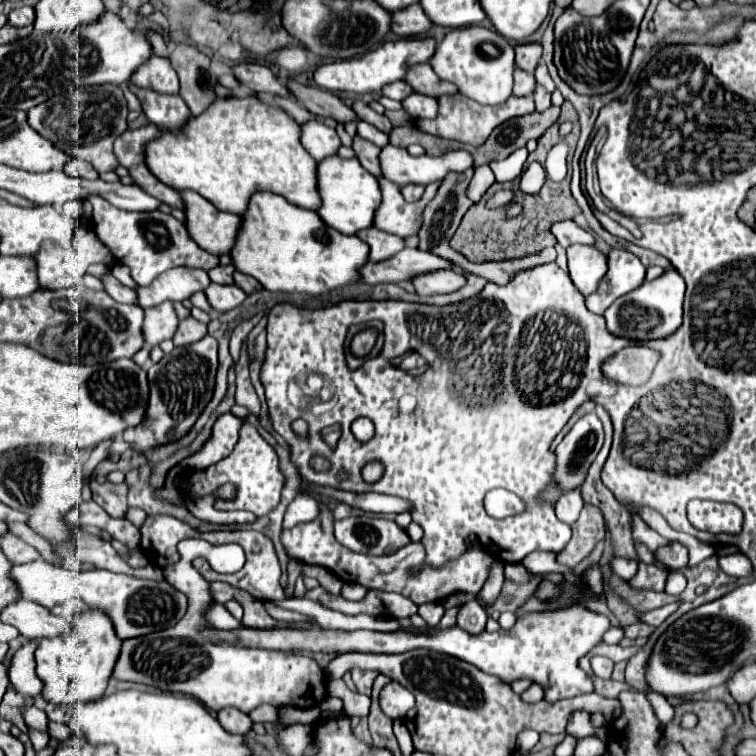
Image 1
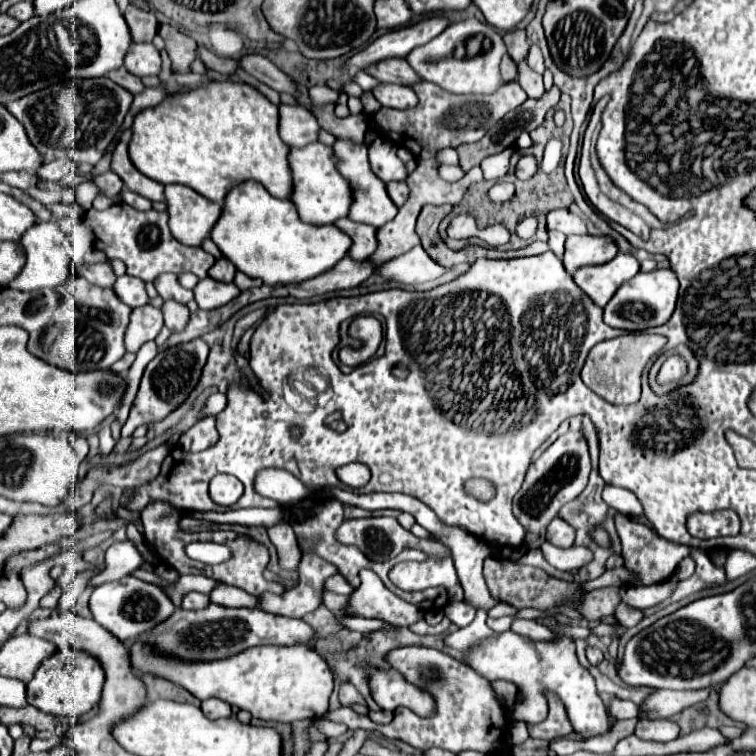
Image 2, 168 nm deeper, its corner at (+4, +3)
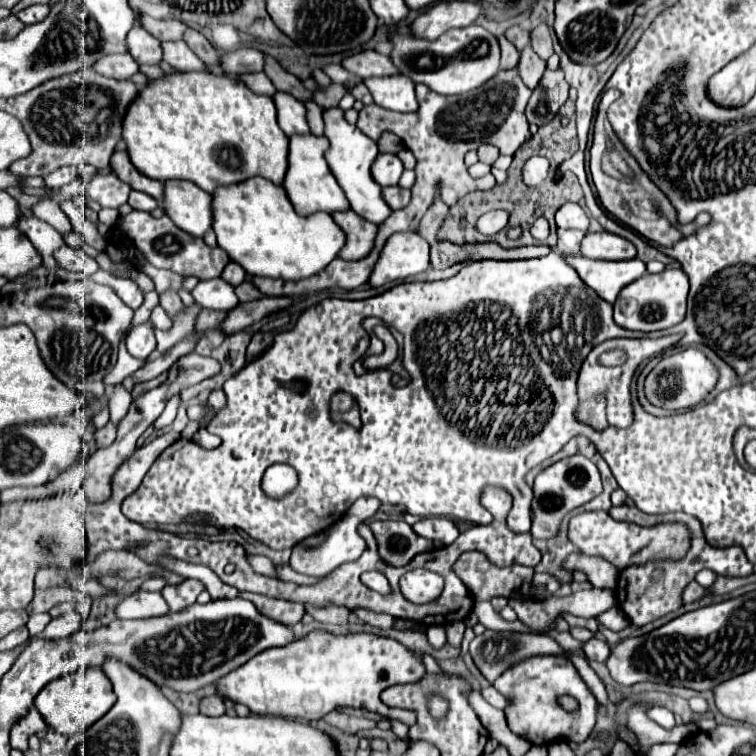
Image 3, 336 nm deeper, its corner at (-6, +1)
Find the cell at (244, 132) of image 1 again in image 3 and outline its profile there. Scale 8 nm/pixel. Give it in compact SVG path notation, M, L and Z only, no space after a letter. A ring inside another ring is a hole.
M175 72L165 74L139 92L139 98L127 108L123 122L123 140L133 166L155 180L191 180L205 192L213 194L221 184L235 184L251 176L263 176L277 186L287 172L289 138L277 124L275 104L269 96L251 92L241 80L217 76L213 72Z

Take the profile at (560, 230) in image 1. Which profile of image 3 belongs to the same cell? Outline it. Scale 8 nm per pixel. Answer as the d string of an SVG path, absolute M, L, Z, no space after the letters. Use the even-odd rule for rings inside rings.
M567 202L557 210L555 222L559 228L577 228L577 230L585 230L589 228L589 218L585 214L585 210L575 204L575 202Z

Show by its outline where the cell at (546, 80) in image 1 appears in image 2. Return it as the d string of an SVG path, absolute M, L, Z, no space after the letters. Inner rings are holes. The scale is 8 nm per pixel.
M531 46L531 52L529 52L529 56L527 56L527 64L529 64L535 72L539 72L539 74L545 72L543 56L541 56L541 50L539 50L537 46Z

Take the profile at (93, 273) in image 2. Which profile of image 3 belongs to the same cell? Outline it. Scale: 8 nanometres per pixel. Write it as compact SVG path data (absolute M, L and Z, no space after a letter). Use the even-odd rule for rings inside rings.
M63 244L59 250L55 250L53 258L57 260L57 264L69 272L79 272L83 276L91 276L99 270L97 262L85 254L85 250L81 248L71 248L67 244Z

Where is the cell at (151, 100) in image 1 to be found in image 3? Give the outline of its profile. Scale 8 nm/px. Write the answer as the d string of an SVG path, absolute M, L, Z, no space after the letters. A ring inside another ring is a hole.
M109 54L107 58L99 58L93 70L107 78L117 78L117 80L131 78L135 72L139 72L137 62L131 58L131 54Z

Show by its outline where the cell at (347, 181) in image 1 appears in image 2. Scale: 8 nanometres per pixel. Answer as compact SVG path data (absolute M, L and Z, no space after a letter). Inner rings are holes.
M313 142L307 148L291 148L289 166L293 170L293 196L291 202L297 206L299 218L307 224L333 224L349 214L353 204L353 190L349 180L337 170L335 152L331 146Z

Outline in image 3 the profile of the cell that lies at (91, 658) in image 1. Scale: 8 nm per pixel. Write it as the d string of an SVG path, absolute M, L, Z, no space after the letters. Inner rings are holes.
M87 668L85 672L73 672L63 678L57 678L55 682L47 684L39 696L35 698L35 708L43 716L49 728L53 728L57 734L73 736L77 732L87 730L91 724L95 724L101 716L105 716L111 706L115 704L115 694L111 688L109 678L103 674L101 668Z

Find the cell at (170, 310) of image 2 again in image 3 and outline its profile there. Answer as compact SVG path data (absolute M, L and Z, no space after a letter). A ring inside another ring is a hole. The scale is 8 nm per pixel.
M167 290L167 292L159 294L159 304L165 308L165 312L167 312L171 318L183 308L183 302L181 302L181 298L177 296L175 290Z

